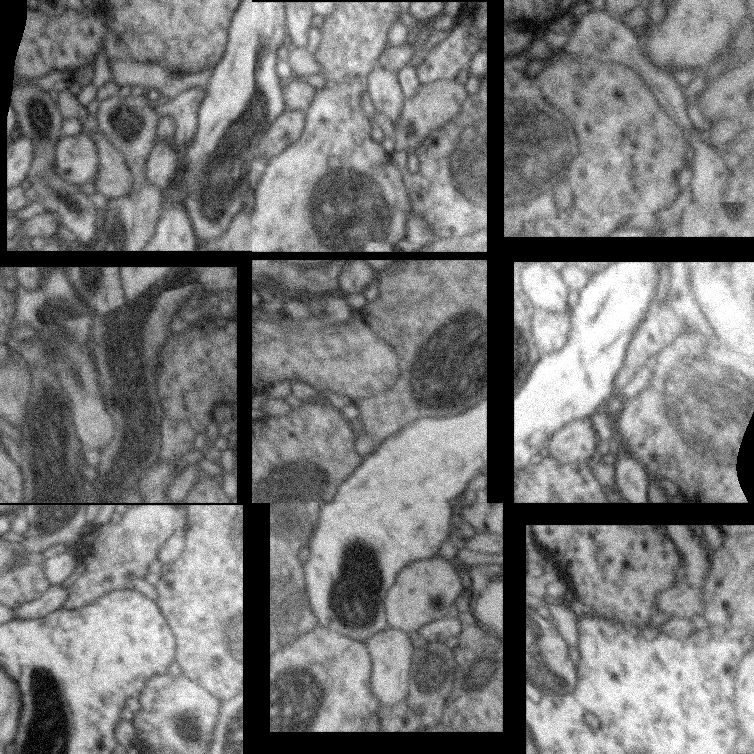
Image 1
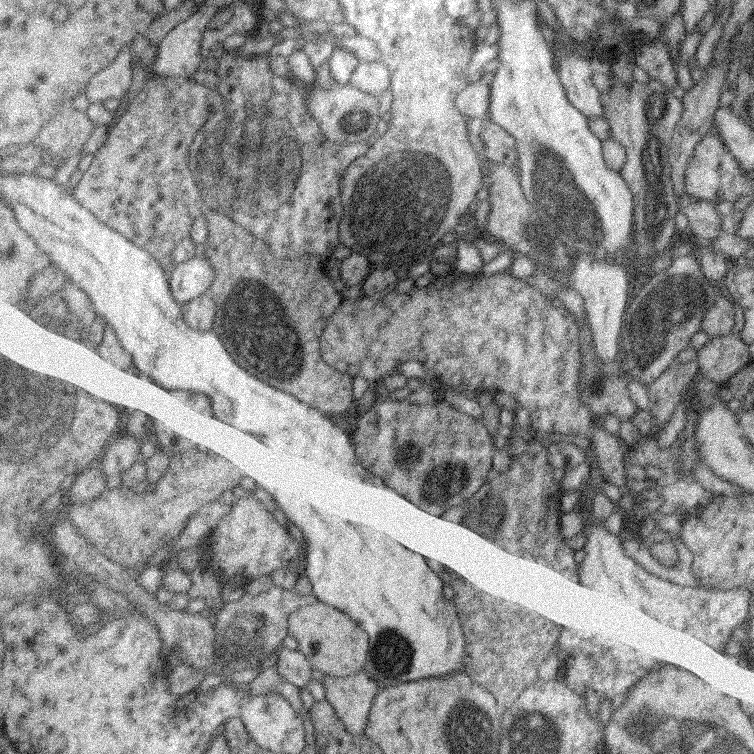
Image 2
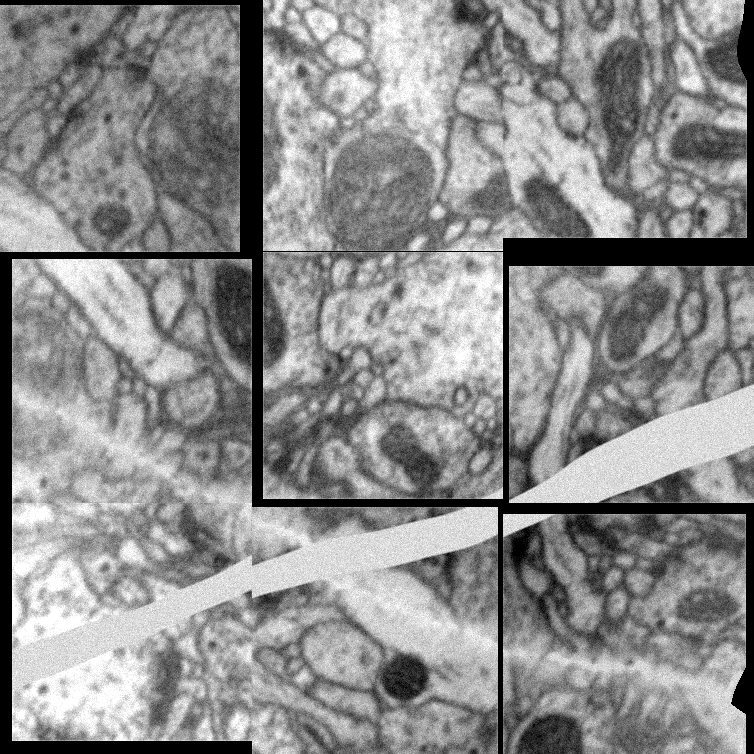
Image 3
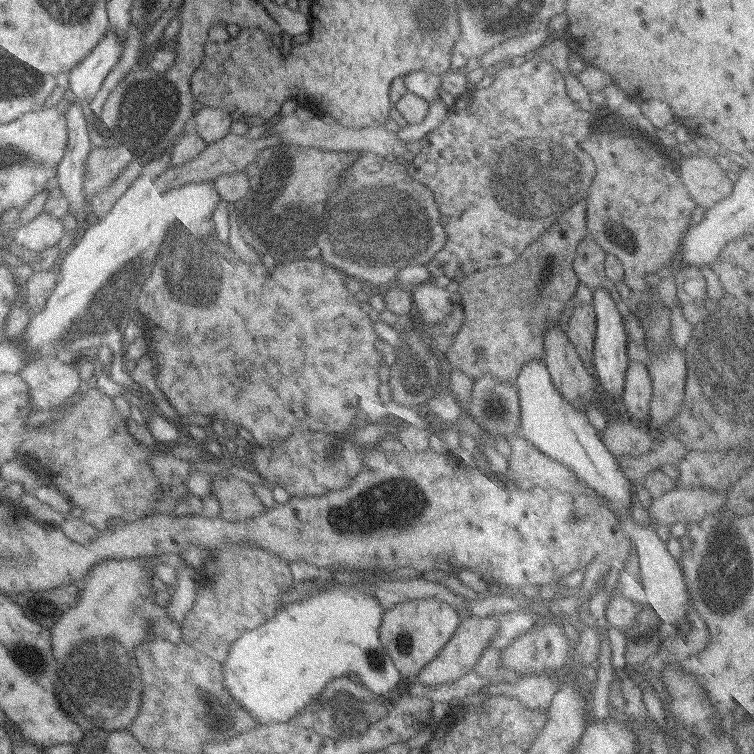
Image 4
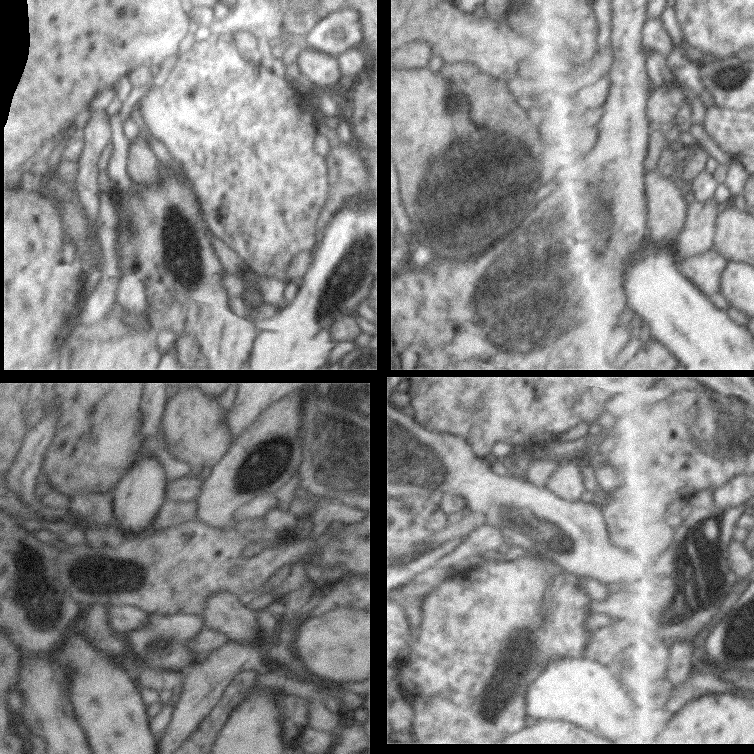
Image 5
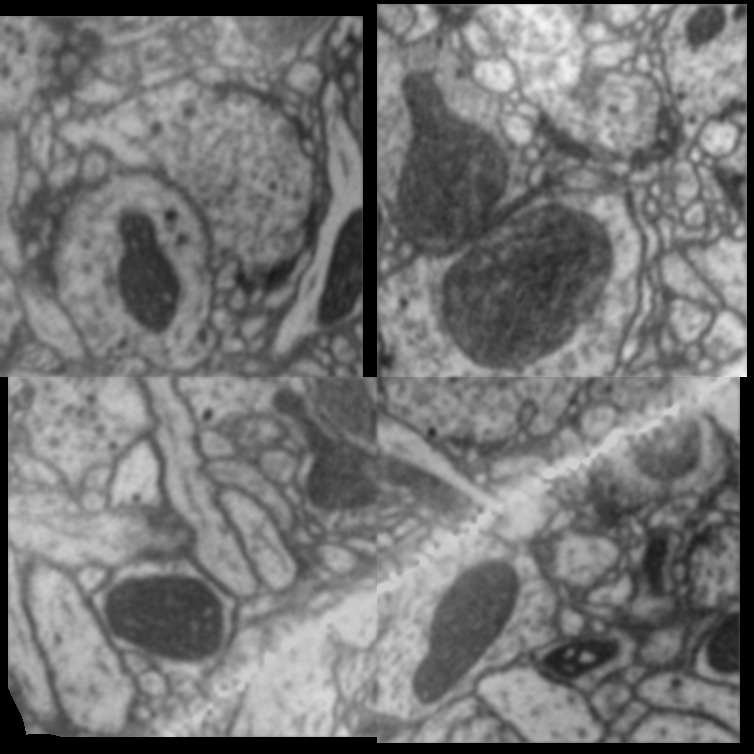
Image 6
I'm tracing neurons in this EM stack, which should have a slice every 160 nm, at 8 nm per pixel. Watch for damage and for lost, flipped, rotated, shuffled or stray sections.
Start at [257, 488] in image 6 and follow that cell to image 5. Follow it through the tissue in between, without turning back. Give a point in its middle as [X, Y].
[173, 515]

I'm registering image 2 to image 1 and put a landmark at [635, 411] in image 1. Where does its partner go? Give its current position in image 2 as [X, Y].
[104, 407]

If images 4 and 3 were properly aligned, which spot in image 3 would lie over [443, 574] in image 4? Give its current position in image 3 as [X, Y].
[313, 604]

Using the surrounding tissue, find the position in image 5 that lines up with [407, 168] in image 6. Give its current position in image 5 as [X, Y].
[432, 173]

